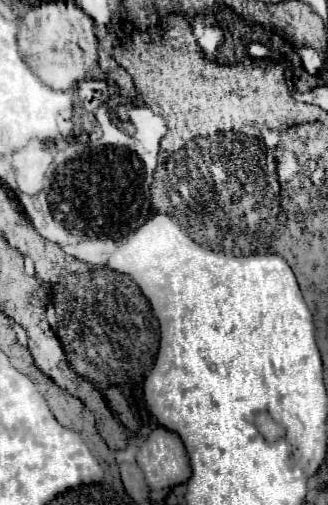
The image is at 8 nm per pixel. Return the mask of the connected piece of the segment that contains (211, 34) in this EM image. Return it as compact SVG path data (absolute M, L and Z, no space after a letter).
M195 26L193 34L195 34L195 40L201 46L205 58L214 59L215 50L217 50L221 38L223 38L223 30L219 26L209 26L209 28Z

